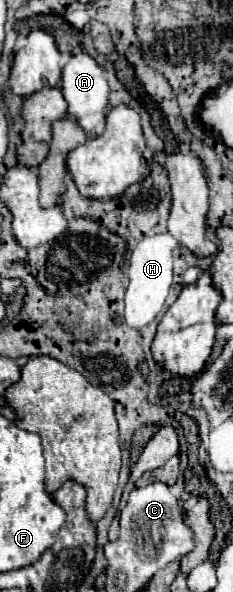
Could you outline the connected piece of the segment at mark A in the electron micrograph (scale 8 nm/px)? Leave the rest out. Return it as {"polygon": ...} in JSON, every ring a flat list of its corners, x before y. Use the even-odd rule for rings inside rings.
{"polygon":[[87,53,71,55,67,65,63,67,61,77,61,89,63,97,69,105,69,115,77,119,77,123,89,133,89,137,97,137,105,129,105,117,107,117,107,105,109,105,109,83,105,77,105,71,97,65,97,61]]}

